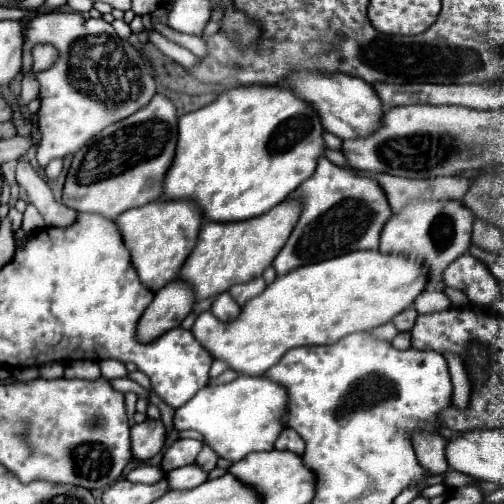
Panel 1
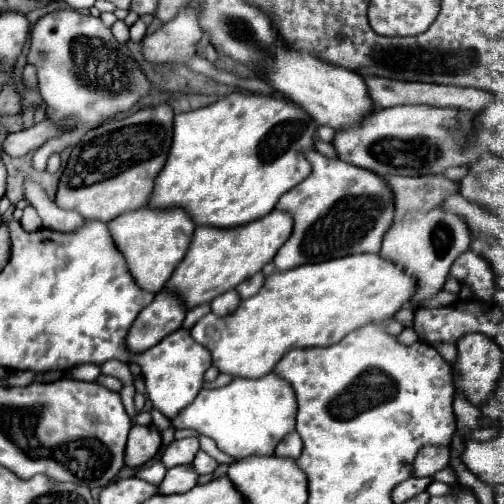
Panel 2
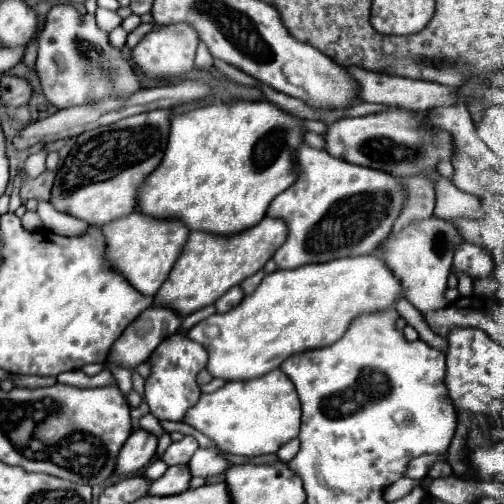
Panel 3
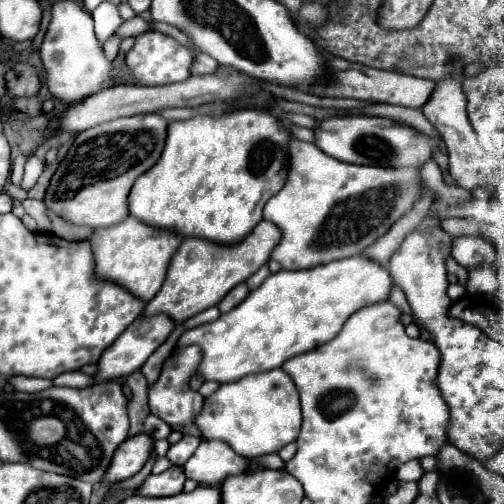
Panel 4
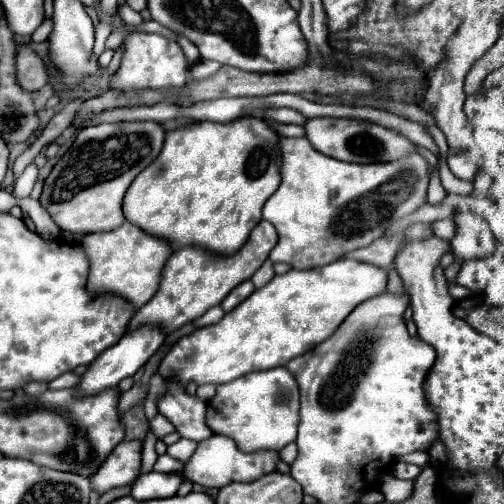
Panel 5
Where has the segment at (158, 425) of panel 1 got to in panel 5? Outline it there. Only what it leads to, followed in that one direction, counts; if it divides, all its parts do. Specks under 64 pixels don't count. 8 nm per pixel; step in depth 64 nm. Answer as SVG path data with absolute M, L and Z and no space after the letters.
M138 440L120 442L108 456L108 462L104 462L96 472L96 476L90 478L92 488L104 494L110 488L130 484L140 474L140 462L142 462L142 442Z

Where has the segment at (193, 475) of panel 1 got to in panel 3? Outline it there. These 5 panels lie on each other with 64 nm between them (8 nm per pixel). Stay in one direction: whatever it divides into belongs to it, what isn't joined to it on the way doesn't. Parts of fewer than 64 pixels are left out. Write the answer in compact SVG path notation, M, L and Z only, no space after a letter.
M170 466L162 478L150 484L150 494L156 496L170 496L170 494L180 494L190 488L190 468L188 466Z

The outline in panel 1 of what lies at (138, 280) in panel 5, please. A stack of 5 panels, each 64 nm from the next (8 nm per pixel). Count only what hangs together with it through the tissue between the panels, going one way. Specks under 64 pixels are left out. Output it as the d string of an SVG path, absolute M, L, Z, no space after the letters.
M154 200L146 206L126 210L116 218L126 246L130 248L134 268L144 286L152 292L160 290L164 284L172 282L198 240L204 216L192 200Z

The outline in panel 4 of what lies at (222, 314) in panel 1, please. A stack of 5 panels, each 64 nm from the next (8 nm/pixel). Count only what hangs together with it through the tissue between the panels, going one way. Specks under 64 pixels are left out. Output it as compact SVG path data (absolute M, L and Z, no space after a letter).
M238 284L234 286L220 302L218 302L218 310L220 312L230 312L234 306L238 306L244 298L248 296L248 286L246 284Z

